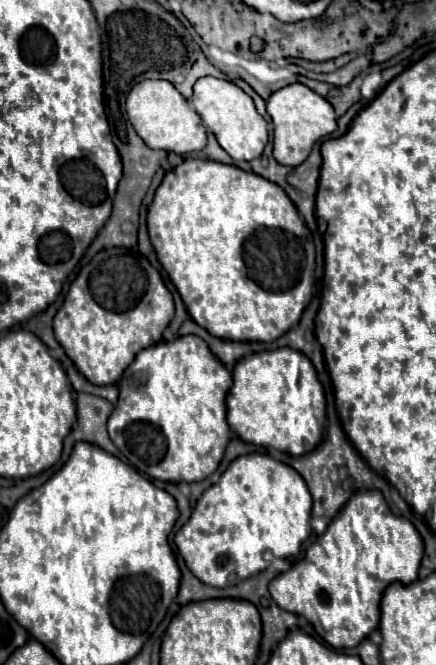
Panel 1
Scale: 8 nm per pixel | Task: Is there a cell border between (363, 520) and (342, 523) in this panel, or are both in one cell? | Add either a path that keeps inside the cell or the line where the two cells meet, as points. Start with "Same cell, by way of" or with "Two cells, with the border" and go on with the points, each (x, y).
Same cell, by way of (347, 513)

